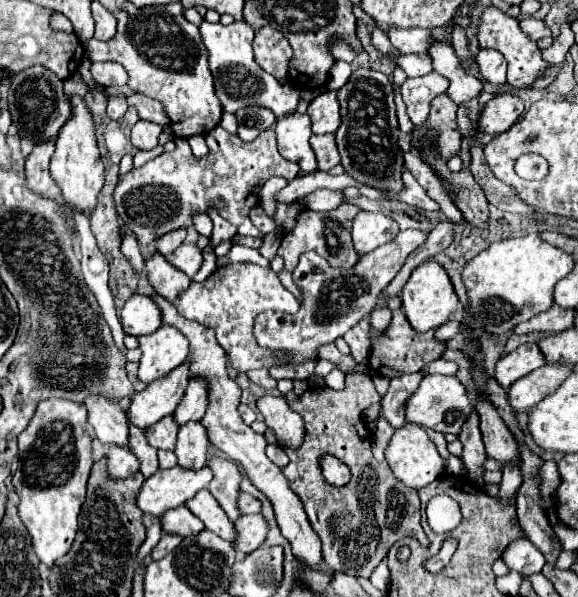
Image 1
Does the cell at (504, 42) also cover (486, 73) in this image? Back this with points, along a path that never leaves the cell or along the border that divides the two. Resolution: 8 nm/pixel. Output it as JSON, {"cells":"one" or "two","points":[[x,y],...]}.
{"cells":"two","points":[[481,48],[497,49],[500,53],[502,53],[502,55],[504,55],[507,61],[507,82]]}

